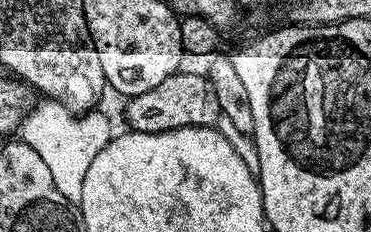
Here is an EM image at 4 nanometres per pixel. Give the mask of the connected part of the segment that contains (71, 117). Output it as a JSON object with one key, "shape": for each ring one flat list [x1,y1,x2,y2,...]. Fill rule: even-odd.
{"shape":[[60,104,50,105,49,118,41,118,37,122,37,130,26,129,23,141,31,144,39,156,43,156,43,164,51,168,51,176,55,176,55,184,63,196,71,203,80,203,83,196,83,176,87,176,87,168,91,168,91,160,103,152,103,148,115,137,115,129,105,114,98,112,74,112,66,110]]}

